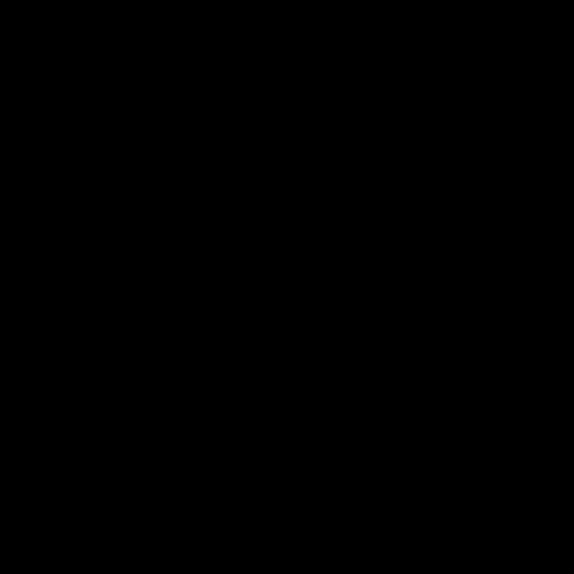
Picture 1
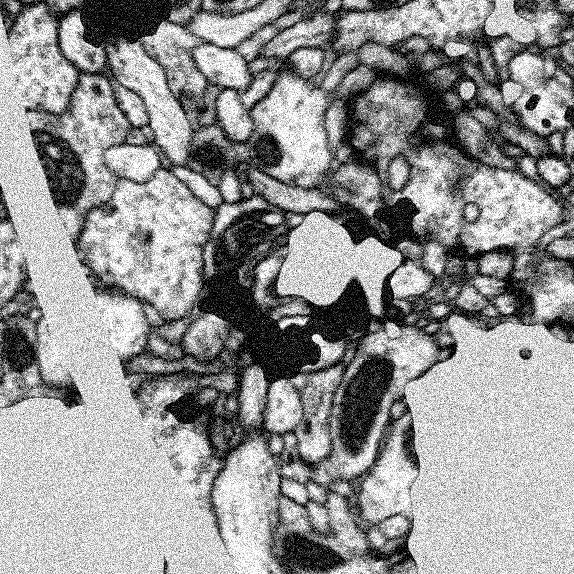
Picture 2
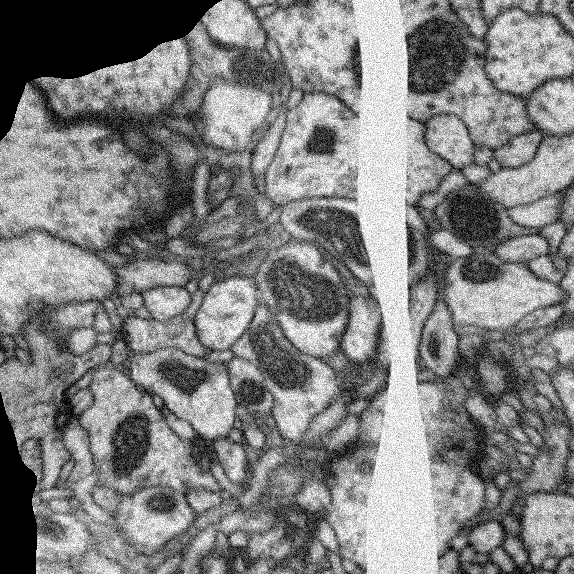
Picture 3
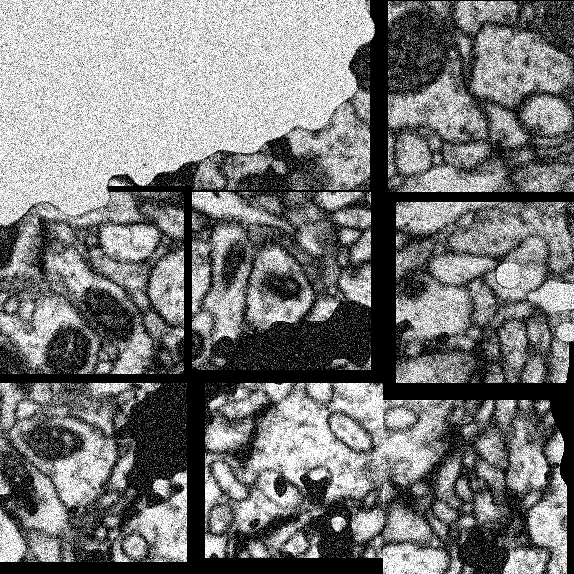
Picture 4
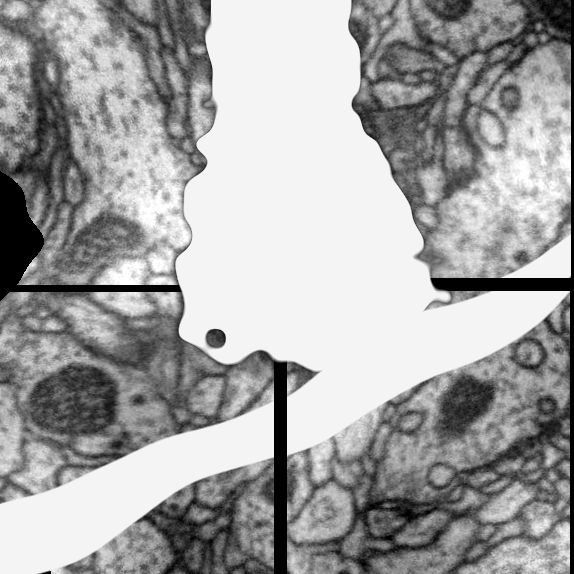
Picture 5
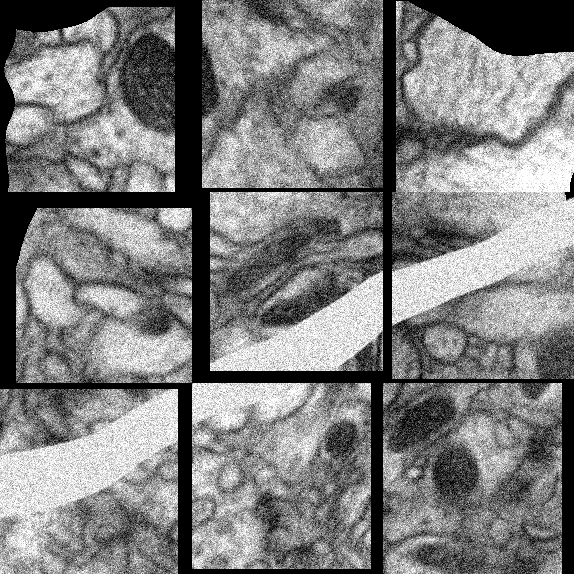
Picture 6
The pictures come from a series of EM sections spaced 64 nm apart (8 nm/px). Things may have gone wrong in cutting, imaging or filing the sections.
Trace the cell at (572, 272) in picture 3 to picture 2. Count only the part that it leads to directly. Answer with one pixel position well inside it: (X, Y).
(313, 32)

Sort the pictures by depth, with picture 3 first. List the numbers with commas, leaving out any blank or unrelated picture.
3, 2, 6, 4, 5

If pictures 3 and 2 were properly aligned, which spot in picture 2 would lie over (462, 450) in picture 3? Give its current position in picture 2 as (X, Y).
(463, 175)

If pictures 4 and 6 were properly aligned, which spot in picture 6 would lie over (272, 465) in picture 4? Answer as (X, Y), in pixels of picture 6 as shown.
(257, 556)

